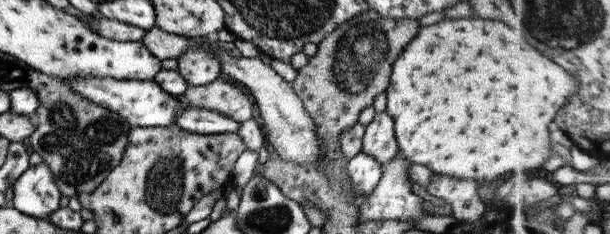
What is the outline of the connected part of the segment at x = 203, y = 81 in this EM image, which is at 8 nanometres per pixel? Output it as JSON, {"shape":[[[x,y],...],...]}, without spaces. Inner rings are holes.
{"shape":[[[189,49],[177,59],[177,74],[188,87],[202,87],[221,78],[218,60],[203,49]]]}

